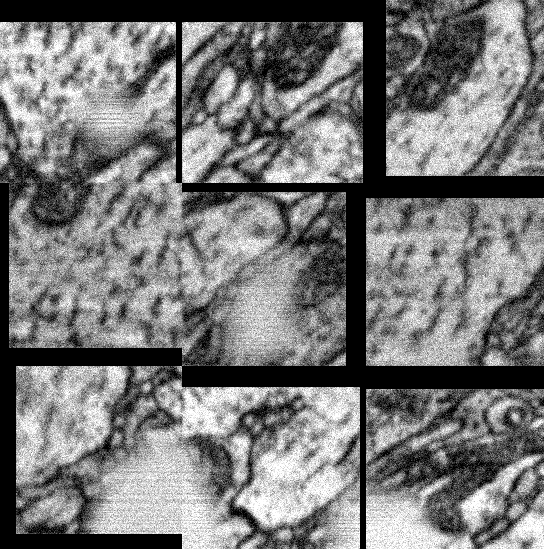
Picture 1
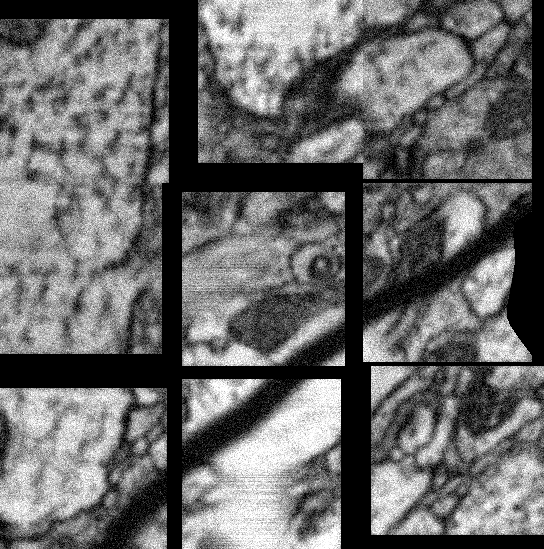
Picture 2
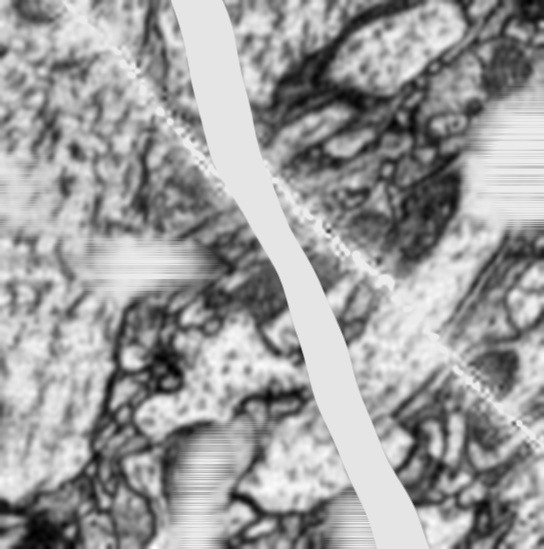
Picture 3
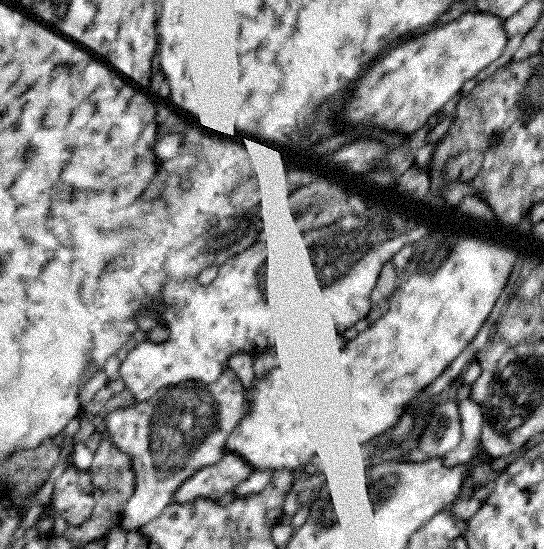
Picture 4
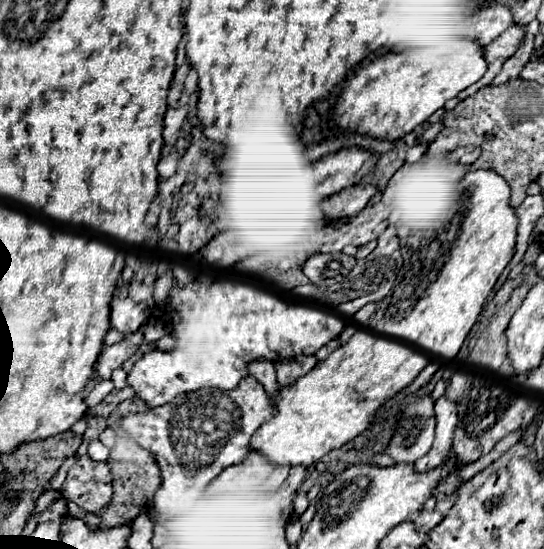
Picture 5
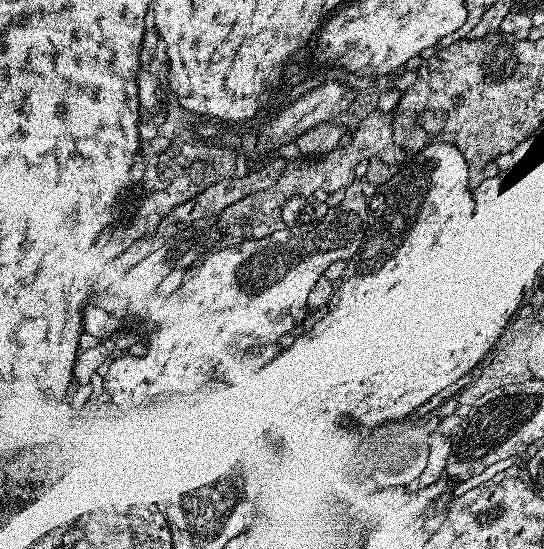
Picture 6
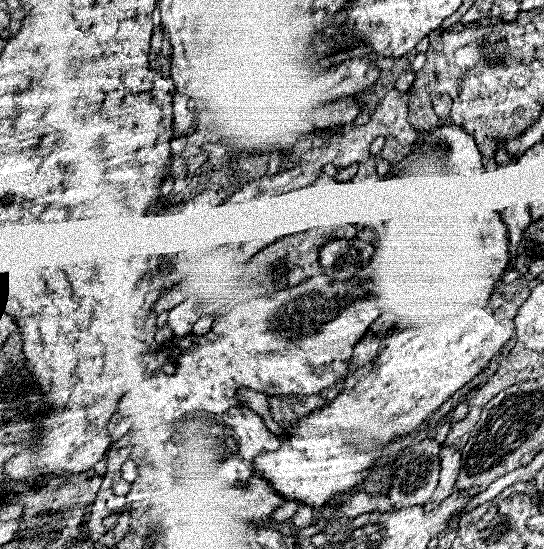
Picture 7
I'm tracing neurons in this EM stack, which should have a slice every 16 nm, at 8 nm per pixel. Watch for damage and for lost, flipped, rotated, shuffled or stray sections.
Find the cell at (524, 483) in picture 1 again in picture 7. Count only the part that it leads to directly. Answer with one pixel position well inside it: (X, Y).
(367, 350)

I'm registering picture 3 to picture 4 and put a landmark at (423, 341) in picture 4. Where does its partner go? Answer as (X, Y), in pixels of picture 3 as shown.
(403, 356)

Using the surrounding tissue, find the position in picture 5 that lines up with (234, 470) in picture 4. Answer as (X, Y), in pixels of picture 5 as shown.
(255, 469)

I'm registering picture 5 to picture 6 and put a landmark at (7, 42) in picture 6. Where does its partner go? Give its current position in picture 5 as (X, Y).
(30, 121)

